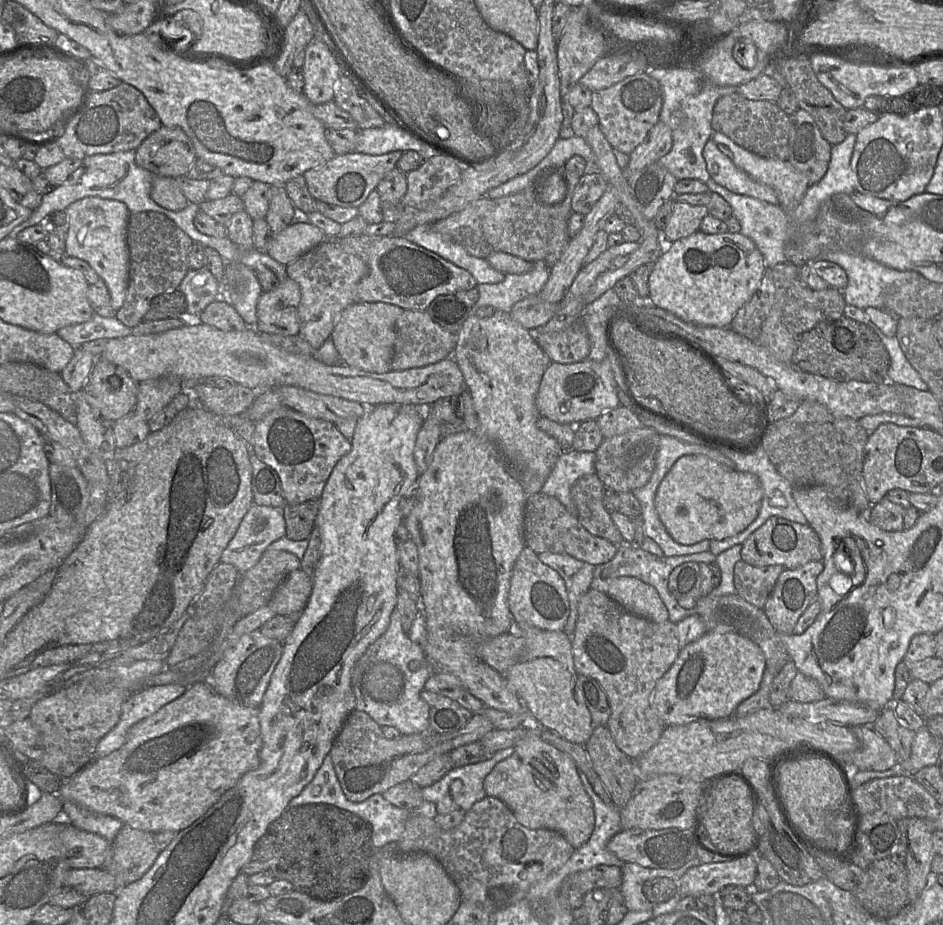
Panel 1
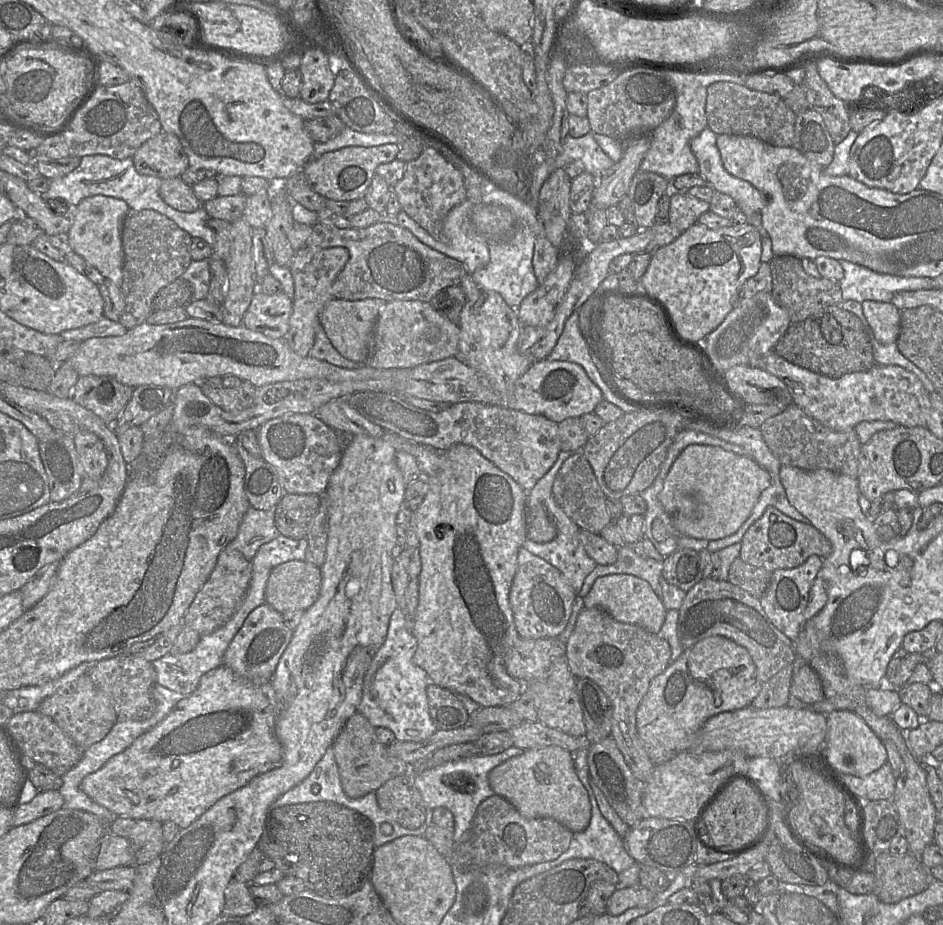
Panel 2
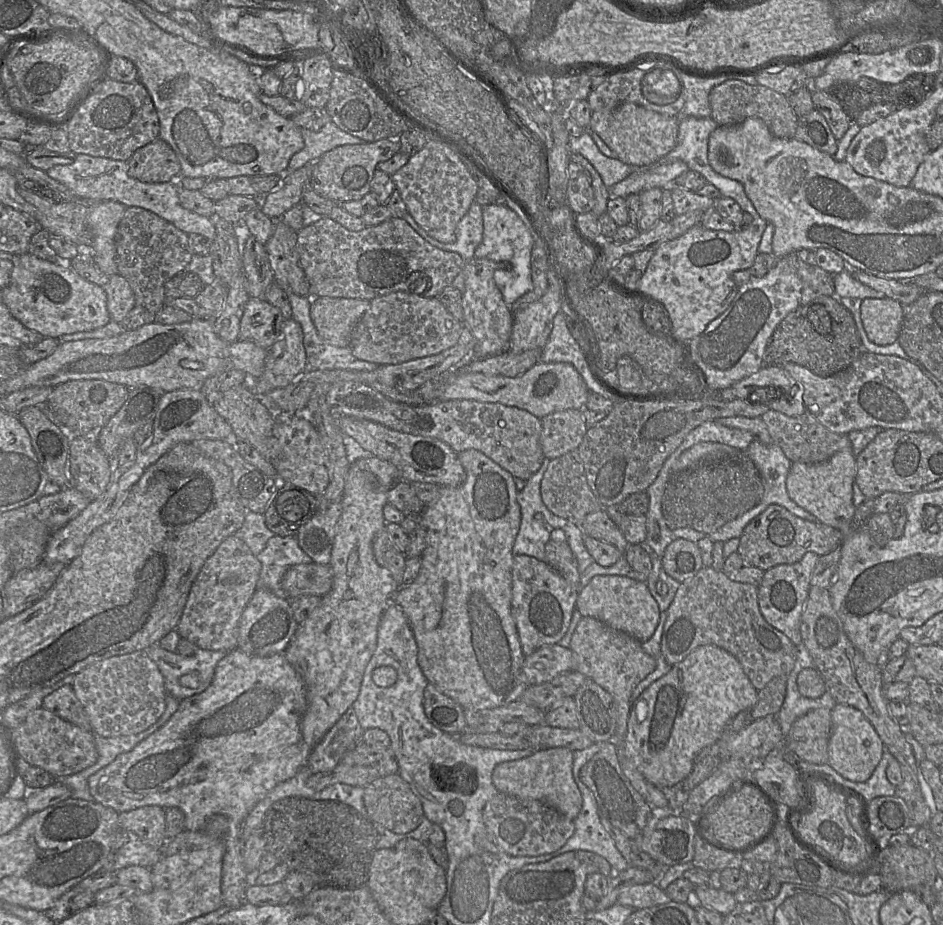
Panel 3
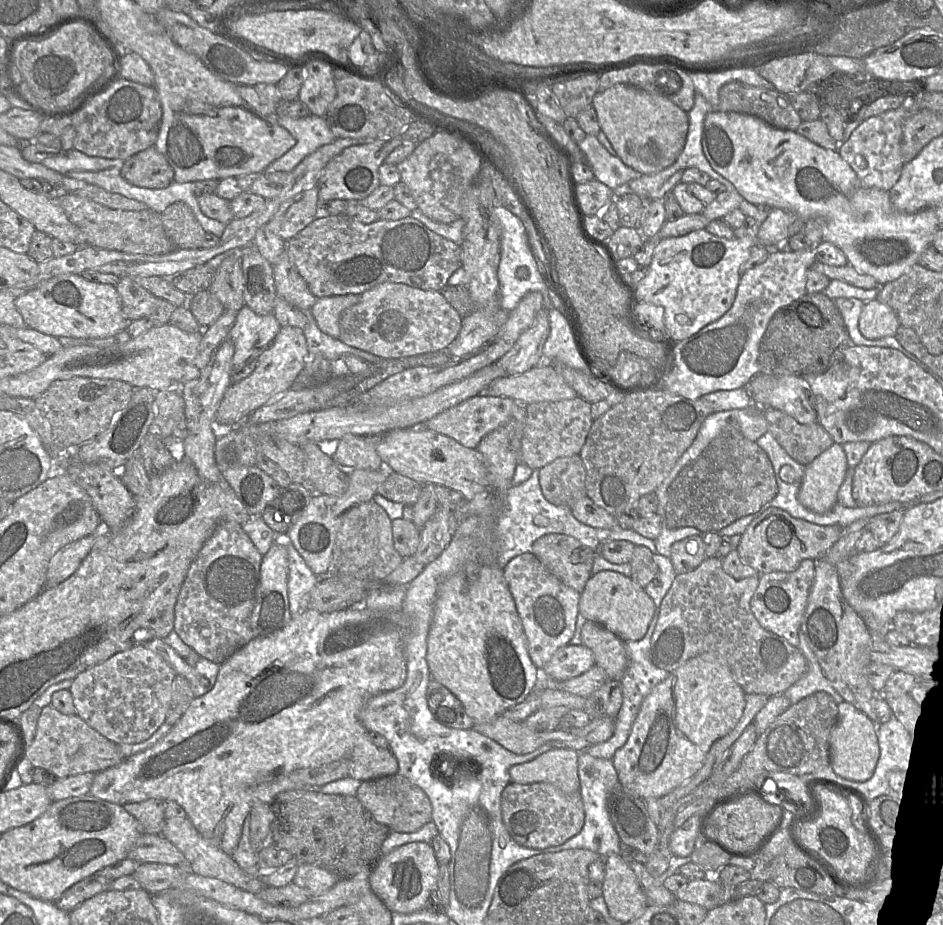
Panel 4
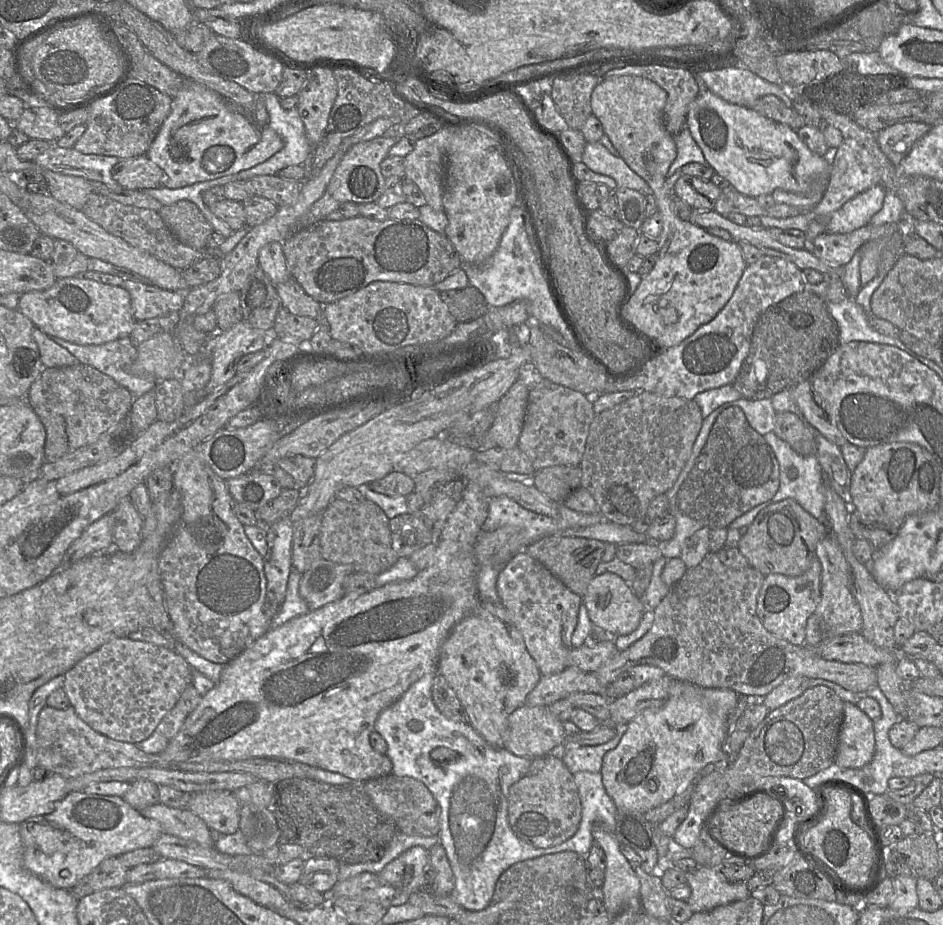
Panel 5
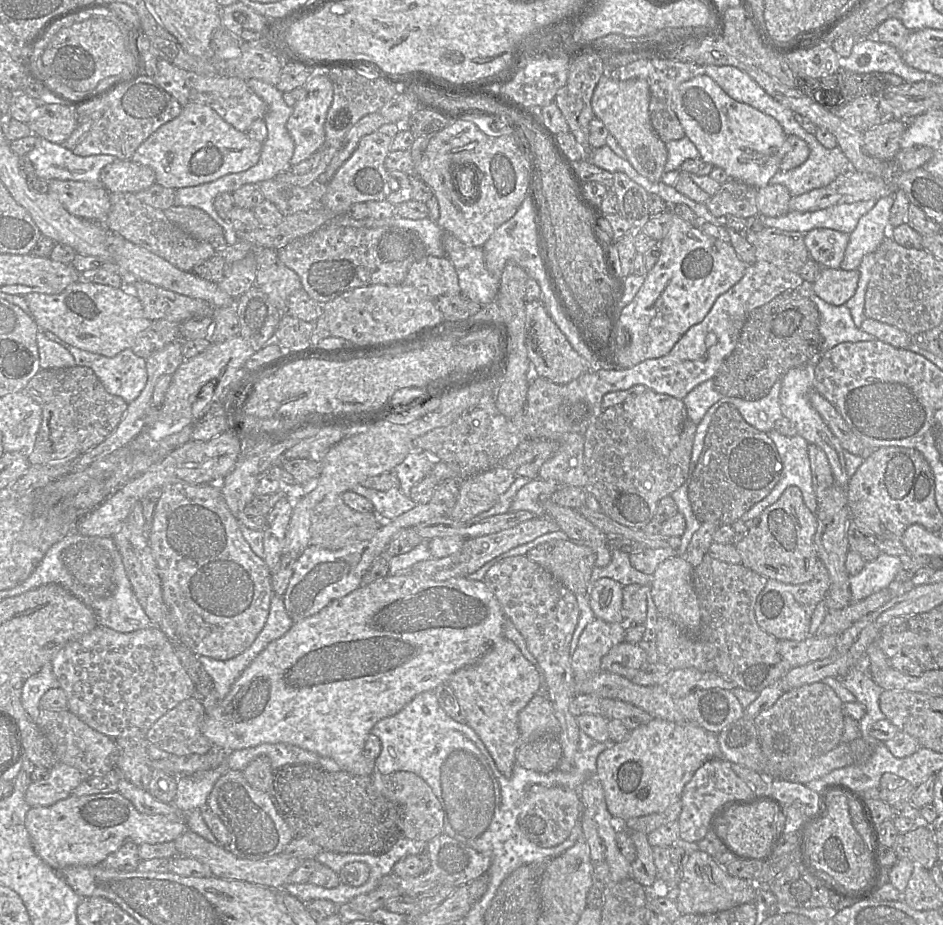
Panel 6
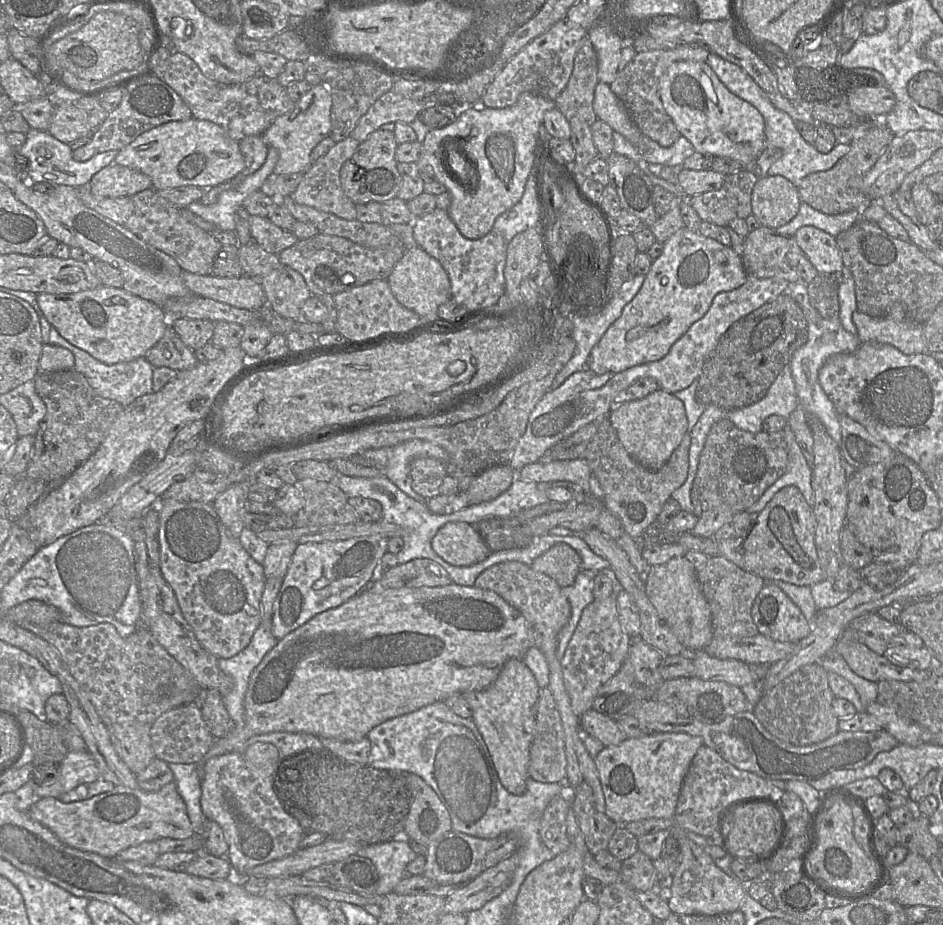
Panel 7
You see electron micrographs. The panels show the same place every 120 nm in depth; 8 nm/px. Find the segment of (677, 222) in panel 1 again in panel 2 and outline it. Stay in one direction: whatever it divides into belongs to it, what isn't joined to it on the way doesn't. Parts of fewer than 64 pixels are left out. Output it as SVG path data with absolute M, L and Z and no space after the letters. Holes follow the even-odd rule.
M674 192L670 199L669 224L681 233L697 223L698 218L710 209L710 202Z

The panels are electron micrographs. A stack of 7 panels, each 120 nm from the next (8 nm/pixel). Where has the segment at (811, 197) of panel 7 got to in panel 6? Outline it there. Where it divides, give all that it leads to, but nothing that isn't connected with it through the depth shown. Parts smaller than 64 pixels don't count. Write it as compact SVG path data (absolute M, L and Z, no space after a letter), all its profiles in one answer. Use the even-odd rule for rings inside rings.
M890 120L864 132L864 148L866 152L877 159L890 160L901 149L901 138L907 128L908 120Z

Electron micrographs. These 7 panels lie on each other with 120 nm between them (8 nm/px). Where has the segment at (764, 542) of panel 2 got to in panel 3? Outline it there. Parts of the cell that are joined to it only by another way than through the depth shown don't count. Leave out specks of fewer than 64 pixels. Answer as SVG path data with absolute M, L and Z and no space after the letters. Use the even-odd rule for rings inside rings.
M771 504L746 525L737 552L748 566L767 571L780 564L795 564L808 552L826 555L840 546L843 537L843 533L832 526L801 519L783 506Z

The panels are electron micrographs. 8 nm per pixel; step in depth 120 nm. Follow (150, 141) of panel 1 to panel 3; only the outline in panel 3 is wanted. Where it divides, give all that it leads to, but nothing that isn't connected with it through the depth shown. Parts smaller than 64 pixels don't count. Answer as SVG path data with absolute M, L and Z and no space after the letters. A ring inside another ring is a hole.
M160 138L136 150L128 164L129 176L145 183L164 183L181 177L176 153Z

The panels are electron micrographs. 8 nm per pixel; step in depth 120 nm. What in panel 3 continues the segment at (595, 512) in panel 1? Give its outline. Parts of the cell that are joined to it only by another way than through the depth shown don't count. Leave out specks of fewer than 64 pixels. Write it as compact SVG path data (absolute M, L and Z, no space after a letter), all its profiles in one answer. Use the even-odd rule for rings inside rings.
M578 450L568 452L550 461L540 490L542 500L551 512L572 521L576 525L582 525L588 514L604 508L588 484L584 464Z

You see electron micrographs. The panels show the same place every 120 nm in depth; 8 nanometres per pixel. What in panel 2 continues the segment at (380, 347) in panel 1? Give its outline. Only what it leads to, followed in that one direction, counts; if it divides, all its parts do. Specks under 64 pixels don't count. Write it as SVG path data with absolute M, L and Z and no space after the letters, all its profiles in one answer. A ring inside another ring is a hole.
M333 298L319 314L319 322L333 347L346 359L366 364L372 352L372 336L376 320L386 301L378 298L343 300Z

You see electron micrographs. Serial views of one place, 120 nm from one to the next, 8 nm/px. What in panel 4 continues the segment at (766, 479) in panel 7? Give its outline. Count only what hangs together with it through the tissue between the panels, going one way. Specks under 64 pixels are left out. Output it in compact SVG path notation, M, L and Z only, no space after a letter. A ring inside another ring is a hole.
M728 423L669 486L666 525L670 529L694 527L702 533L719 532L738 519L757 512L777 493L778 485L767 453L756 442L744 437L737 423Z

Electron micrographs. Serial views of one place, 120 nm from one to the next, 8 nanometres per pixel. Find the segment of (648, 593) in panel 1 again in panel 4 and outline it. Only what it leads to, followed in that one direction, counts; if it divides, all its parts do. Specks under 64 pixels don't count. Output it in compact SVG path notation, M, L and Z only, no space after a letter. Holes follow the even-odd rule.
M601 571L591 576L580 594L579 613L623 641L641 640L647 633L654 612L655 604L645 589L631 578L613 571Z

